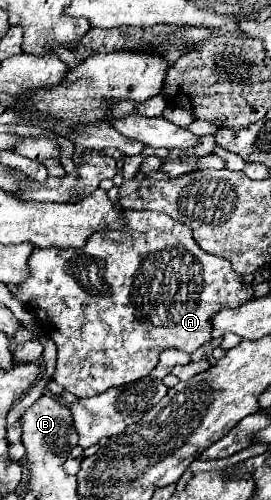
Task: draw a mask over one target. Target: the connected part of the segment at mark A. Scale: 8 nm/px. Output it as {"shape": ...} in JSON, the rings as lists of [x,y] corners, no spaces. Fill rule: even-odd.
{"shape":[[[123,211],[123,219],[125,219],[125,229],[111,231],[111,233],[95,233],[95,237],[91,237],[91,241],[87,241],[87,245],[83,249],[35,249],[29,257],[31,275],[29,275],[29,279],[25,279],[19,285],[17,299],[21,303],[29,305],[29,309],[33,309],[33,313],[43,323],[43,327],[51,327],[49,337],[57,345],[57,367],[53,373],[53,381],[57,381],[59,385],[67,385],[67,391],[77,397],[99,395],[99,393],[111,389],[113,385],[127,385],[141,377],[147,377],[159,363],[159,355],[165,349],[179,349],[185,353],[197,351],[203,343],[211,341],[211,333],[213,333],[211,317],[225,307],[239,307],[239,305],[247,303],[255,291],[253,285],[245,285],[241,281],[241,277],[237,273],[233,273],[229,261],[225,261],[223,257],[205,253],[191,237],[191,229],[187,225],[175,221],[173,217],[159,213],[159,211]]]}

